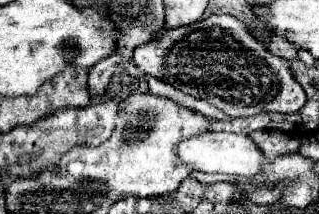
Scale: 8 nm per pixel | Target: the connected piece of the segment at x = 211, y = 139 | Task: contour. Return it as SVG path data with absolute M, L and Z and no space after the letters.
M201 133L187 141L181 141L177 145L177 157L183 161L183 165L203 171L203 173L231 173L241 175L245 179L253 177L261 167L261 149L249 139L249 135L237 135L237 133Z

